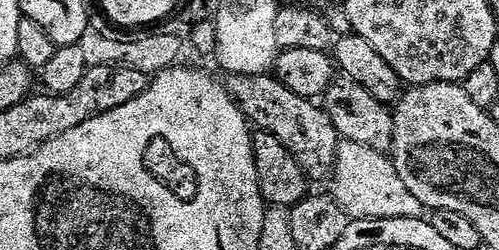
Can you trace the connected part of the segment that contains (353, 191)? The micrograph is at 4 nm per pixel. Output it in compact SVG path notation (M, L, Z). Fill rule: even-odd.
M364 146L362 150L345 150L349 160L347 172L333 172L332 197L348 219L355 220L389 220L391 218L419 218L424 215L424 206L407 192L398 178L392 161L384 154Z

